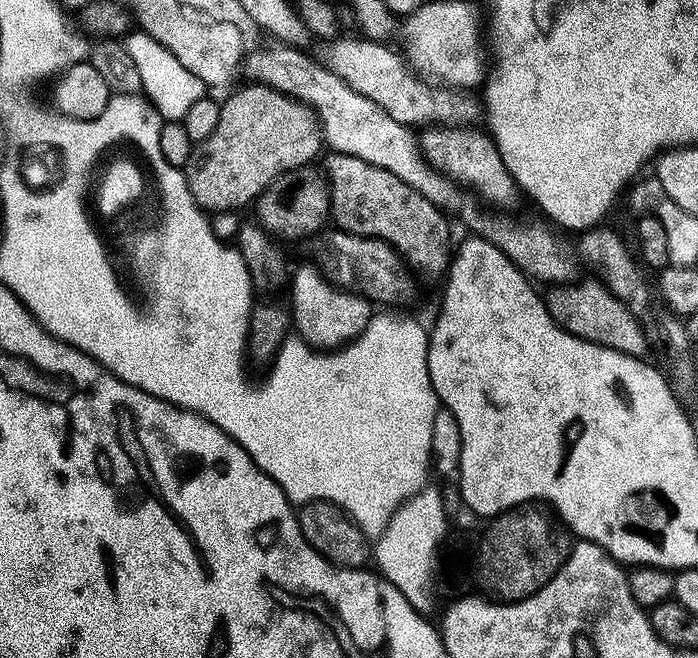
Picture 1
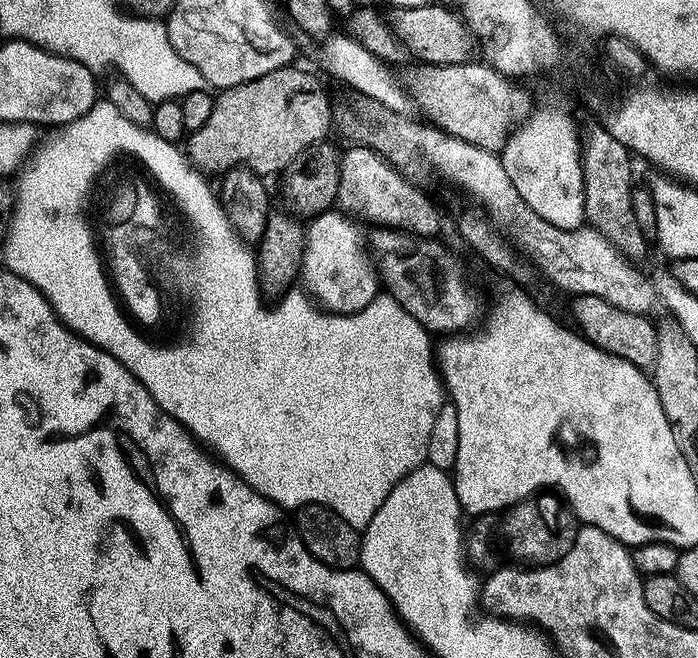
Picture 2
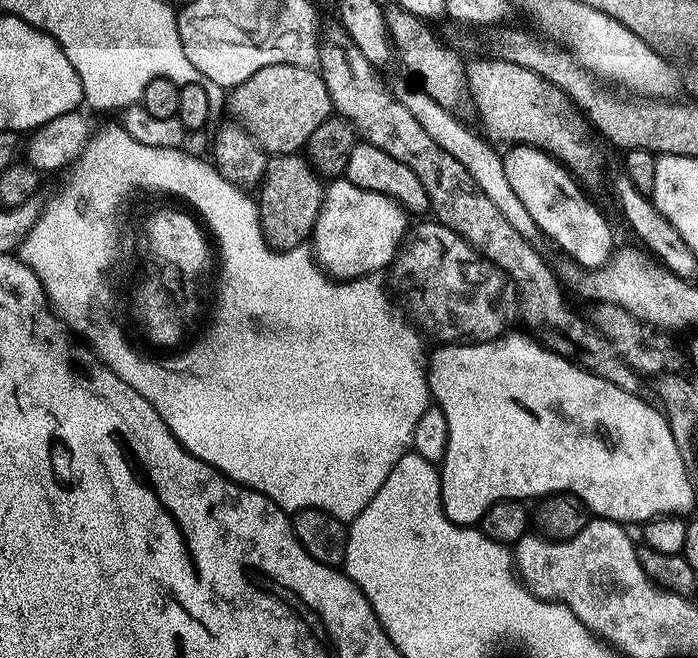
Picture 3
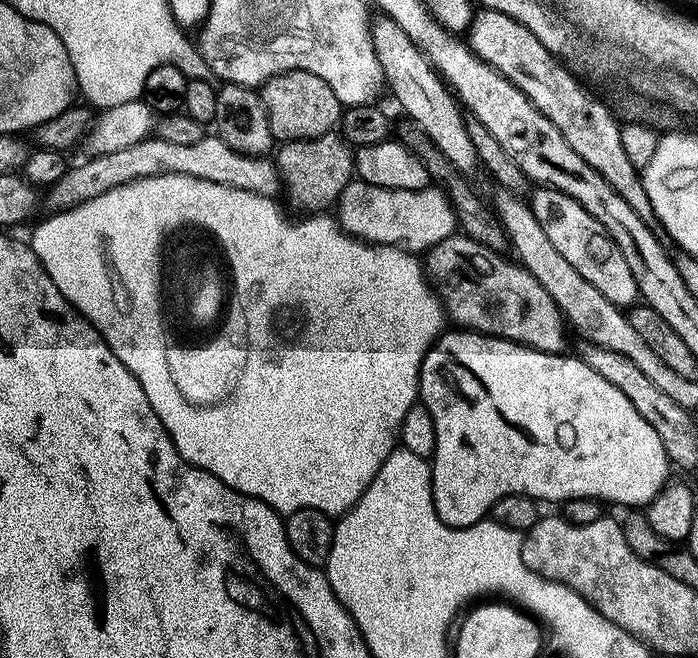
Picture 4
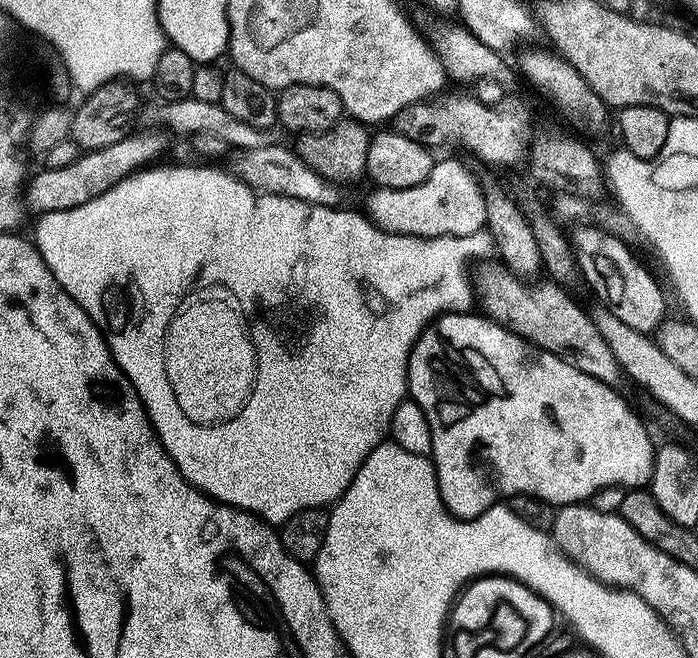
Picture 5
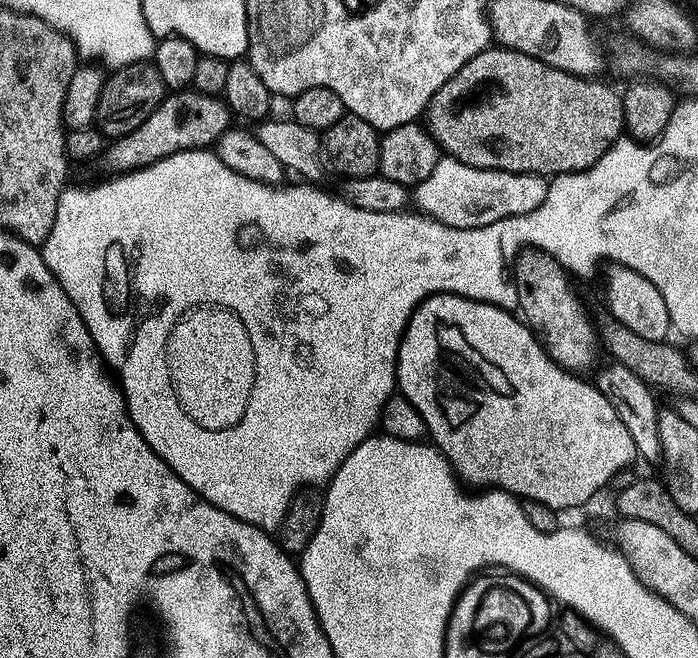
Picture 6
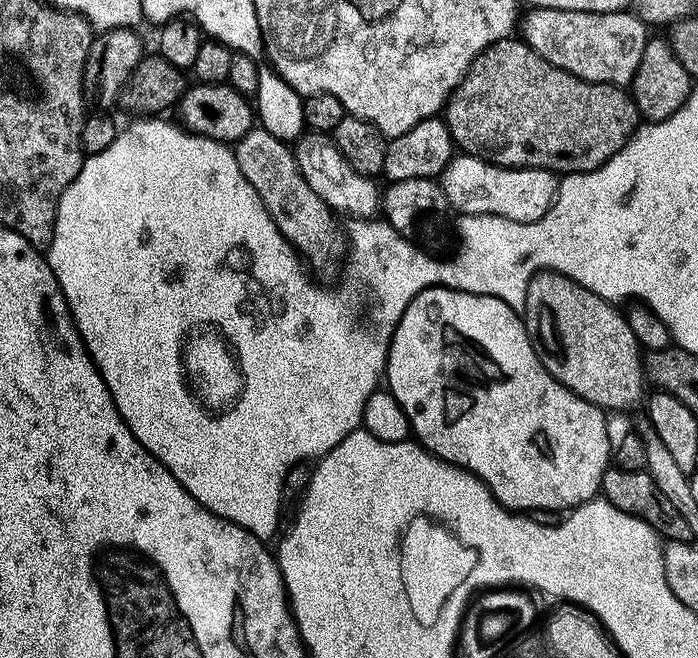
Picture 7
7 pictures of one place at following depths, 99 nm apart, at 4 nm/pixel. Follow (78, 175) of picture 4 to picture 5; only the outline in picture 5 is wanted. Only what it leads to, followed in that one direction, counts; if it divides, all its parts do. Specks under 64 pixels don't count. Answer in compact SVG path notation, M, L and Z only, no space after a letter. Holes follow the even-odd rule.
M273 142L257 148L246 148L235 153L230 165L232 175L248 184L258 192L269 192L275 196L298 198L302 202L310 202L318 206L337 207L343 200L343 189L302 162L302 158L291 147Z

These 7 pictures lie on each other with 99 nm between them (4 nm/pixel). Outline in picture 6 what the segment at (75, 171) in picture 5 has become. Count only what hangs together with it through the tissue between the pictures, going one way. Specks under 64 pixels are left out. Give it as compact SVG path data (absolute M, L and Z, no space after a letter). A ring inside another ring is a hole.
M172 90L165 95L158 110L154 110L154 114L142 122L142 126L125 136L115 137L105 147L102 161L109 168L109 173L134 172L176 152L211 149L216 139L233 127L232 123L234 124L232 111L220 96L202 94L195 90Z

